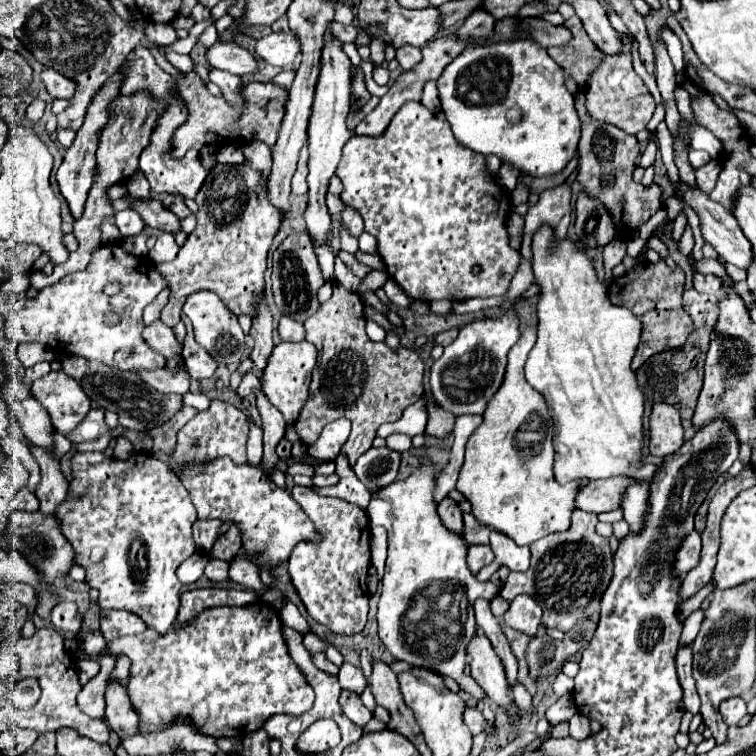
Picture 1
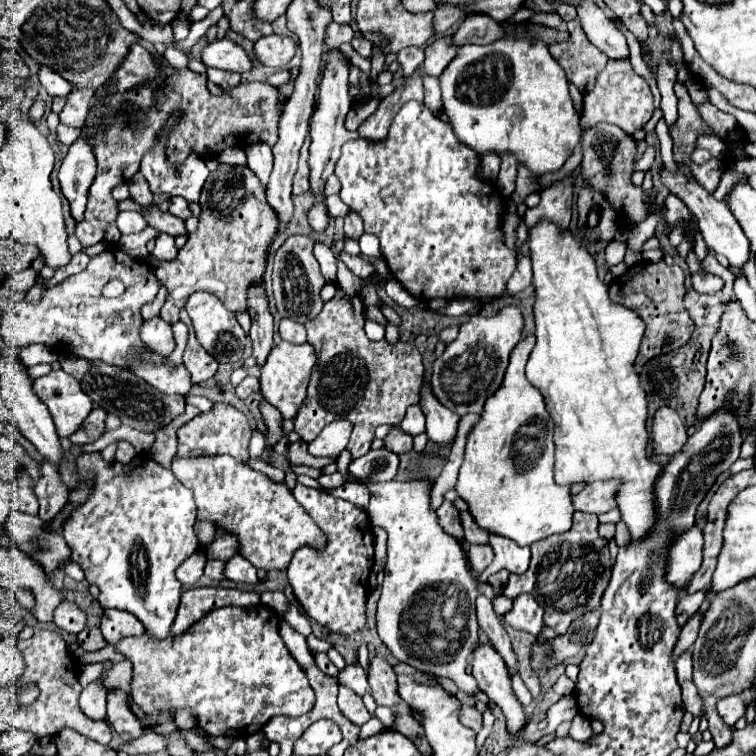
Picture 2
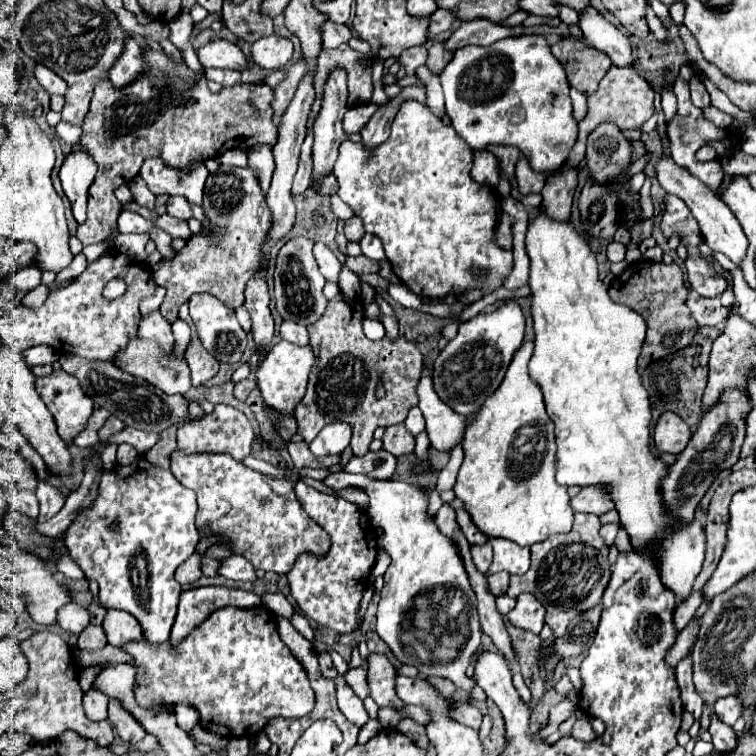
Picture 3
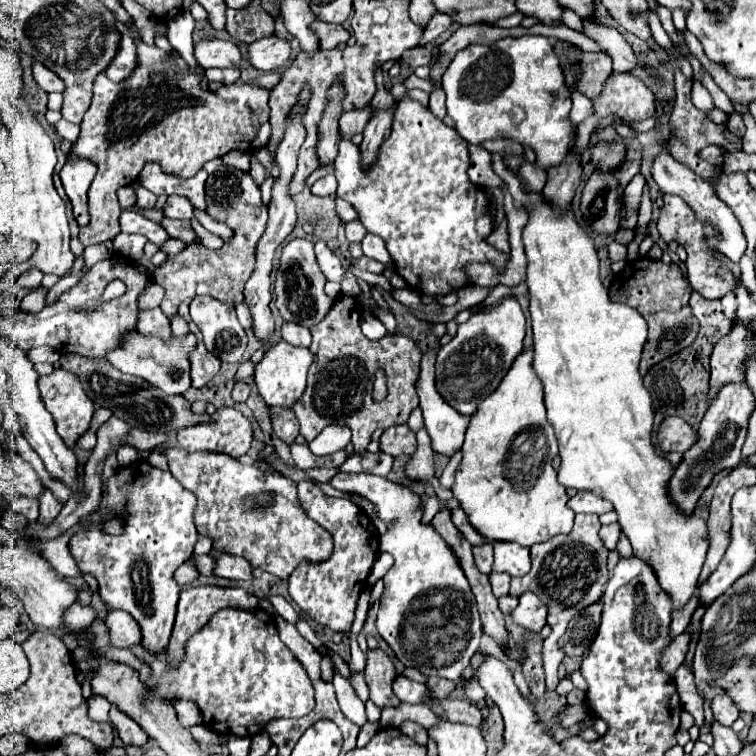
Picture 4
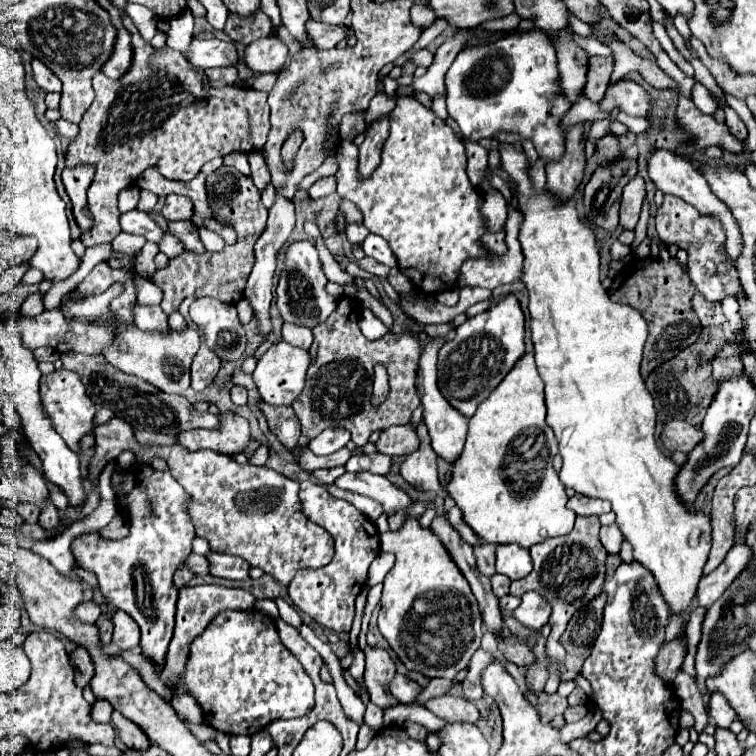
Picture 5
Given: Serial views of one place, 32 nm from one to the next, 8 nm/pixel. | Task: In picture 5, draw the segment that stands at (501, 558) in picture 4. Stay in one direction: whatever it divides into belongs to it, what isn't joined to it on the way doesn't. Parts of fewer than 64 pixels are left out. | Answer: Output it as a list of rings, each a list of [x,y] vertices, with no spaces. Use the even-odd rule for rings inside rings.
[[[498,544],[496,546],[496,572],[506,574],[510,580],[524,578],[532,570],[530,550],[516,544]]]

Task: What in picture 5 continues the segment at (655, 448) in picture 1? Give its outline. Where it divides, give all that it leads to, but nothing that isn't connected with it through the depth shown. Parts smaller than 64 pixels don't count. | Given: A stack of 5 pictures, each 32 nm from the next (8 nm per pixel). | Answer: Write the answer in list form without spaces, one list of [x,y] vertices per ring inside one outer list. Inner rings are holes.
[[[668,420],[662,428],[660,440],[668,452],[690,452],[702,440],[702,432],[684,420]]]

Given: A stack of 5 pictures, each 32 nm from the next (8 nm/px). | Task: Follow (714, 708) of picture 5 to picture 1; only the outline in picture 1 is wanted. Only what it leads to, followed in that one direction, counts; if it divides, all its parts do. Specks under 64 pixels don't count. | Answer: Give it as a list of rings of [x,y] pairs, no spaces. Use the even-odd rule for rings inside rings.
[[[728,698],[720,704],[720,714],[728,726],[736,726],[746,716],[746,702],[742,698]]]

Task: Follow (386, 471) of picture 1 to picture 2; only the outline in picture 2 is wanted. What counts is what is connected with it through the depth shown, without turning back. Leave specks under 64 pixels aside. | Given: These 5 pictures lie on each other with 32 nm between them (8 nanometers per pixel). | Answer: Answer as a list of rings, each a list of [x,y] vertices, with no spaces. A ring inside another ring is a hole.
[[[386,448],[370,450],[358,460],[354,460],[348,470],[352,470],[354,476],[358,476],[366,484],[380,484],[390,482],[396,476],[398,470],[398,456],[394,452],[388,452]]]

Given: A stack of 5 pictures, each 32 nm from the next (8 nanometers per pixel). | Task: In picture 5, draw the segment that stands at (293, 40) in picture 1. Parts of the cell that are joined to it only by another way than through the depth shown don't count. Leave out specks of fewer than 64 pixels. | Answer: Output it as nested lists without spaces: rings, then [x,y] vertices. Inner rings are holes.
[[[272,34],[252,42],[246,48],[244,60],[254,72],[278,72],[288,60],[288,46]]]

